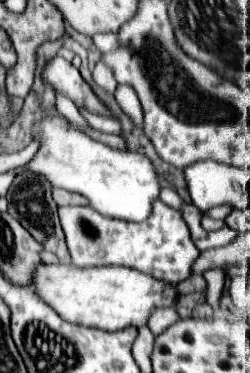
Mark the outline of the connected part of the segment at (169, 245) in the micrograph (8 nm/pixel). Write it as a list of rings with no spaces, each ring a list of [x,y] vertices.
[[[161,200],[153,204],[153,214],[139,224],[103,216],[89,206],[61,206],[59,218],[67,238],[71,264],[79,268],[127,266],[151,274],[157,280],[179,284],[191,276],[193,264],[199,256],[199,250],[191,240],[189,226],[185,224],[181,212],[163,204]]]

